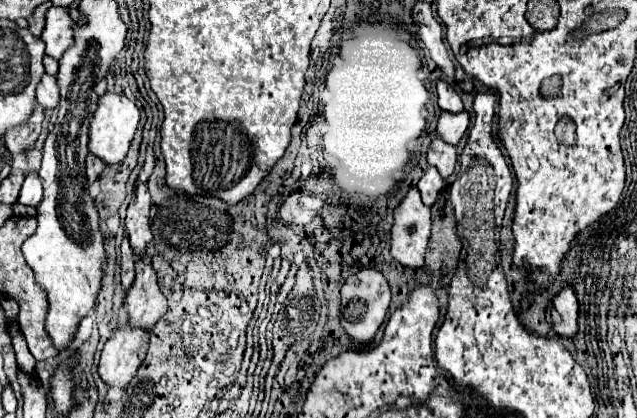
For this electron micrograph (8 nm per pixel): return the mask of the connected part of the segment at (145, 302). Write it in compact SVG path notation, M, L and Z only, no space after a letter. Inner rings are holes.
M137 257L137 277L127 291L129 323L151 329L167 311L167 299L157 285L157 273L151 261Z

